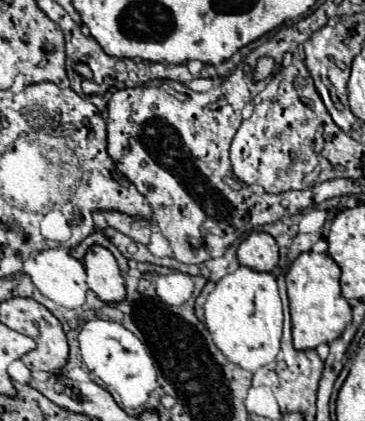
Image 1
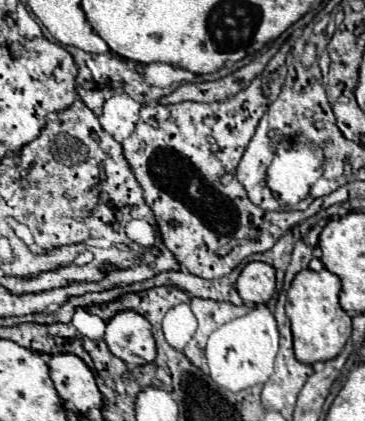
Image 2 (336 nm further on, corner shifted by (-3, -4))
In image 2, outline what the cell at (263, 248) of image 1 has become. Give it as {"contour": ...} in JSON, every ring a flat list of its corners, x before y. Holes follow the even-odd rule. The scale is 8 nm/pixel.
{"contour":[[249,262,235,288,245,304,267,304,275,292,275,270,263,262]]}

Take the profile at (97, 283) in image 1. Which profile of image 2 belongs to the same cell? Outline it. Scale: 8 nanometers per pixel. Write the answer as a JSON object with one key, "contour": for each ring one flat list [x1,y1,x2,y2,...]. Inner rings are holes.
{"contour":[[125,310,107,322,105,342,125,364,151,364,157,356,151,324,137,312]]}

